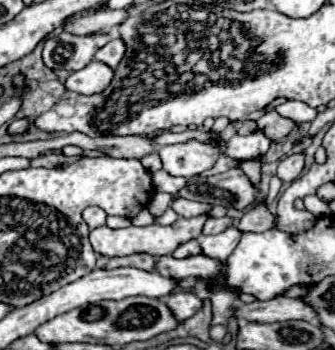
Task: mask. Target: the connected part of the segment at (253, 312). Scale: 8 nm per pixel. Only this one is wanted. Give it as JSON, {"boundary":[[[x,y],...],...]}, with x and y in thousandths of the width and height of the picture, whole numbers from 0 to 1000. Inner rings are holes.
{"boundary":[[[827,846],[797,863],[755,863],[755,869],[701,869],[701,903],[731,909],[749,920],[857,920],[857,914],[910,914],[946,926],[952,897],[910,851],[863,851]]]}

